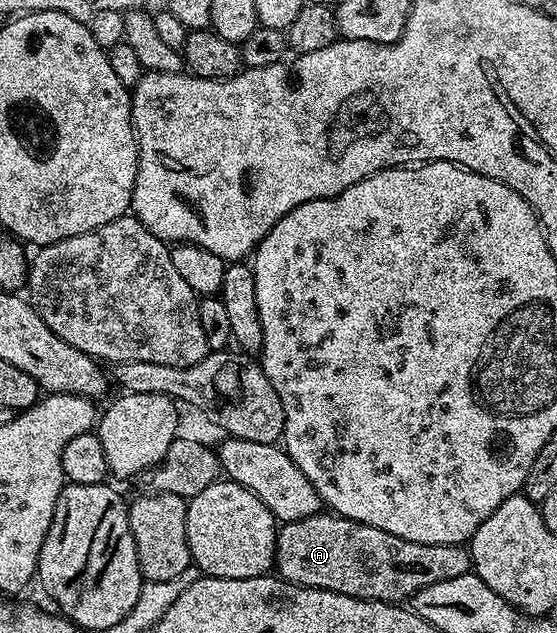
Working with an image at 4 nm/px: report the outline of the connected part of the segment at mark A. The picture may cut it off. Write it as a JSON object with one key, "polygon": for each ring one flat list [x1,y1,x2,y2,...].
{"polygon":[[321,512,306,516,306,520,283,523,276,531,274,570,285,582,338,592,342,596,373,598,375,602,403,603,422,588,438,584,438,580,454,580,454,576,469,573,471,565,471,553,463,545,418,544,402,540,402,536,390,536,390,532,382,532,382,528,341,518,339,514,331,512]]}

